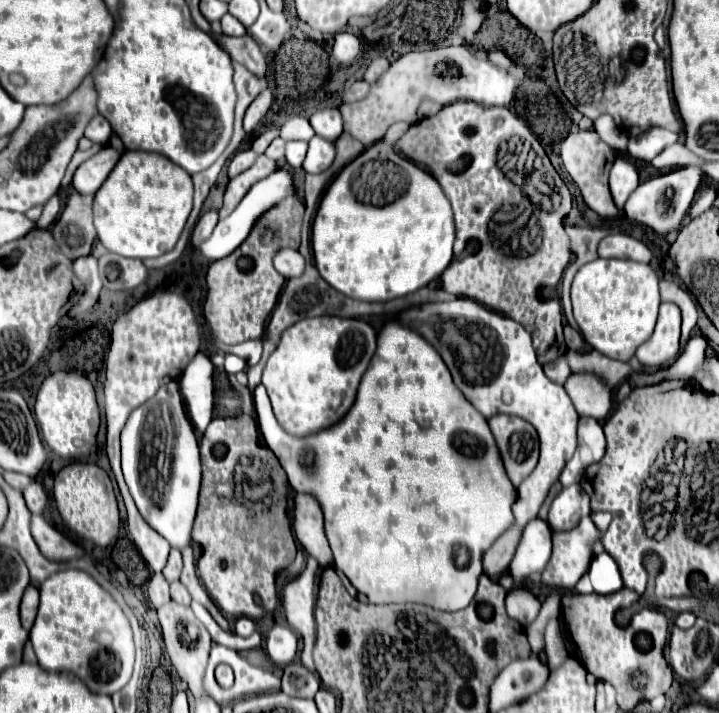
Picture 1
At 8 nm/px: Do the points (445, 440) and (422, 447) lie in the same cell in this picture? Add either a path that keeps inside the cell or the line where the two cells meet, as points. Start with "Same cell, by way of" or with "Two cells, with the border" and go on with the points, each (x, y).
Same cell, by way of (434, 440)

